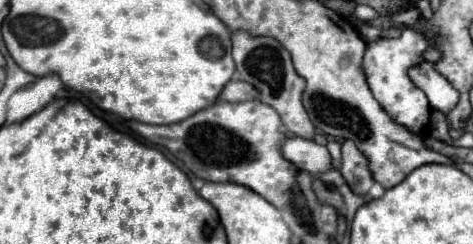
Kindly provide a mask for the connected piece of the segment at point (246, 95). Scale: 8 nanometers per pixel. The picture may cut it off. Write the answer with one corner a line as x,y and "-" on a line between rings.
229,81
221,93
223,101
249,101
249,99
257,99
257,89
253,89
253,85
249,85
247,81

